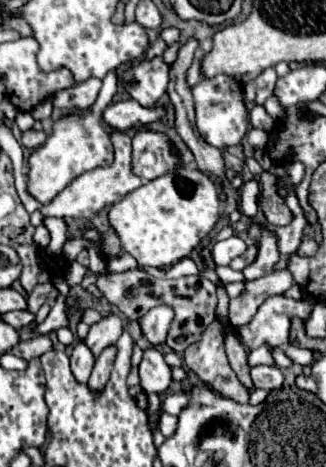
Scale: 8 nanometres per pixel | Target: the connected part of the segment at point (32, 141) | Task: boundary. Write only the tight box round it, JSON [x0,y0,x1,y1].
[20,128,46,150]

